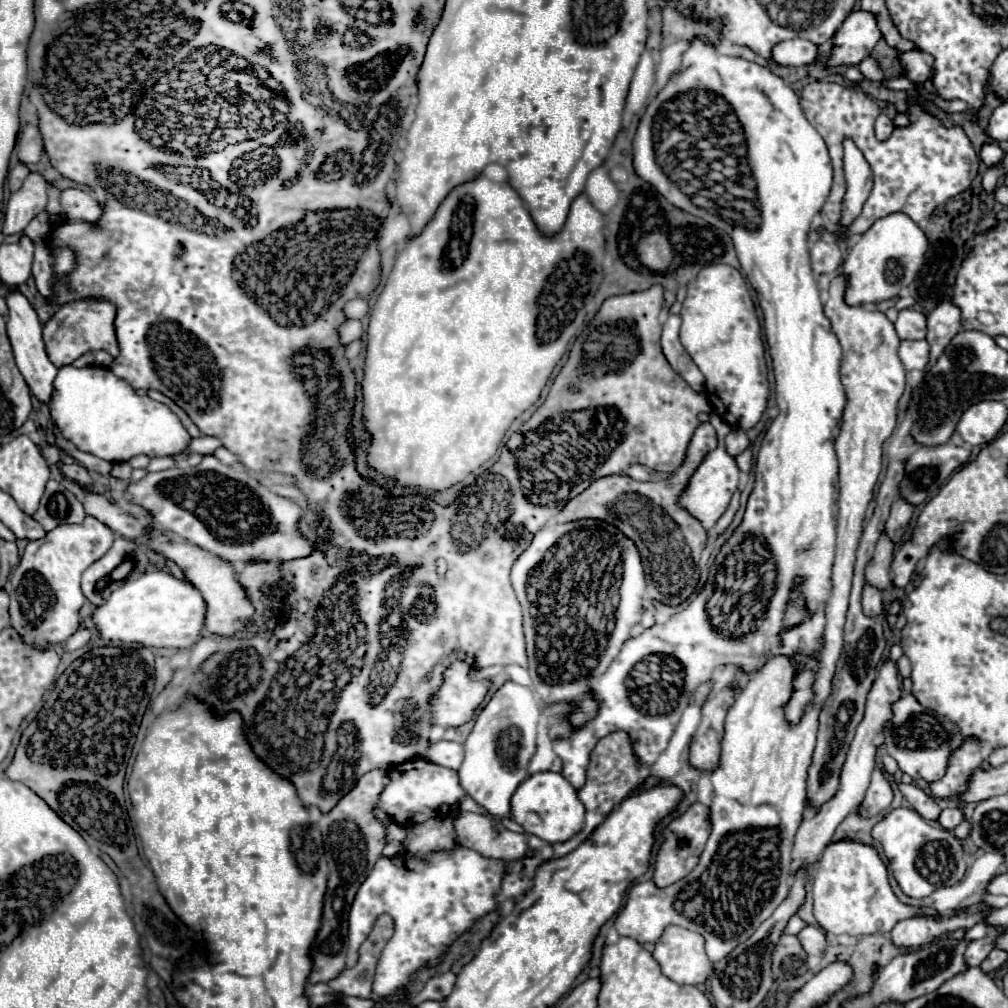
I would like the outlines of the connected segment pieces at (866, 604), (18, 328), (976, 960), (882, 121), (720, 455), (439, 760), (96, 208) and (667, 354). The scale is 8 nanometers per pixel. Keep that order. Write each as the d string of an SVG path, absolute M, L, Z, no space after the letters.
M870 584L864 586L862 608L864 608L864 614L868 614L868 616L880 616L884 612L884 608L882 608L882 594L880 594L878 588L874 588Z
M12 290L6 296L6 304L8 304L8 320L6 320L6 332L12 344L12 352L16 358L16 366L22 372L24 380L28 382L32 394L40 400L40 402L48 402L52 392L54 392L54 378L58 374L58 368L48 360L46 350L44 350L44 340L42 340L42 324L34 312L34 308L30 306L30 302L26 300L24 294L20 294L18 290Z
M990 928L990 932L988 932L986 938L974 940L974 942L968 944L968 950L966 950L966 954L964 954L964 962L968 962L968 968L978 966L978 964L990 954L990 950L994 948L994 940L996 940L996 936L1000 936L1000 934L1002 934L1002 930Z
M880 114L878 120L876 120L876 138L878 138L878 140L886 140L886 138L890 138L890 134L892 134L894 128L896 128L894 122L892 122L888 116Z
M714 412L710 414L710 424L714 426L714 430L718 434L718 448L706 454L706 458L702 460L700 468L690 478L690 484L688 484L688 488L684 490L684 494L680 498L680 504L694 518L698 518L706 530L710 530L716 524L716 520L726 512L726 508L730 504L730 498L732 498L732 494L738 488L738 478L740 478L740 470L736 466L736 460L734 460L734 456L730 456L726 452L726 446L724 446L724 438L730 432L730 426L718 414L714 414Z
M436 742L428 748L426 758L430 762L458 770L462 760L464 760L464 746L458 742Z
M68 188L60 196L66 218L70 220L98 220L102 214L100 204L80 188Z
M670 314L664 324L664 330L662 330L664 358L696 392L702 392L704 390L704 376L700 374L698 366L692 362L688 352L682 348L680 338L678 338L678 330L680 330L680 318L676 314Z

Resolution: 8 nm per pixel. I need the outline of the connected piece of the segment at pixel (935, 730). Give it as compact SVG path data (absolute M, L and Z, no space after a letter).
M904 690L904 696L892 704L892 718L884 724L884 750L898 762L898 768L914 780L924 778L926 782L934 782L942 778L952 748L958 748L962 742L964 736L958 726L948 718L922 708L910 690Z

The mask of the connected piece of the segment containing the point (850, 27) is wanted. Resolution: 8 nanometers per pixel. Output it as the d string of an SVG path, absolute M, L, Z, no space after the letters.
M852 10L834 36L830 66L860 64L882 38L876 16L866 10Z

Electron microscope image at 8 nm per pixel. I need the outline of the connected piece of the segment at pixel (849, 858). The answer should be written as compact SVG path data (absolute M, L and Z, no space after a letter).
M838 842L824 850L822 864L816 866L812 894L814 916L818 924L830 934L886 934L892 930L892 926L896 926L896 922L912 918L912 914L938 916L938 912L932 908L902 904L888 886L888 872L878 852L872 846L864 846L860 842Z

